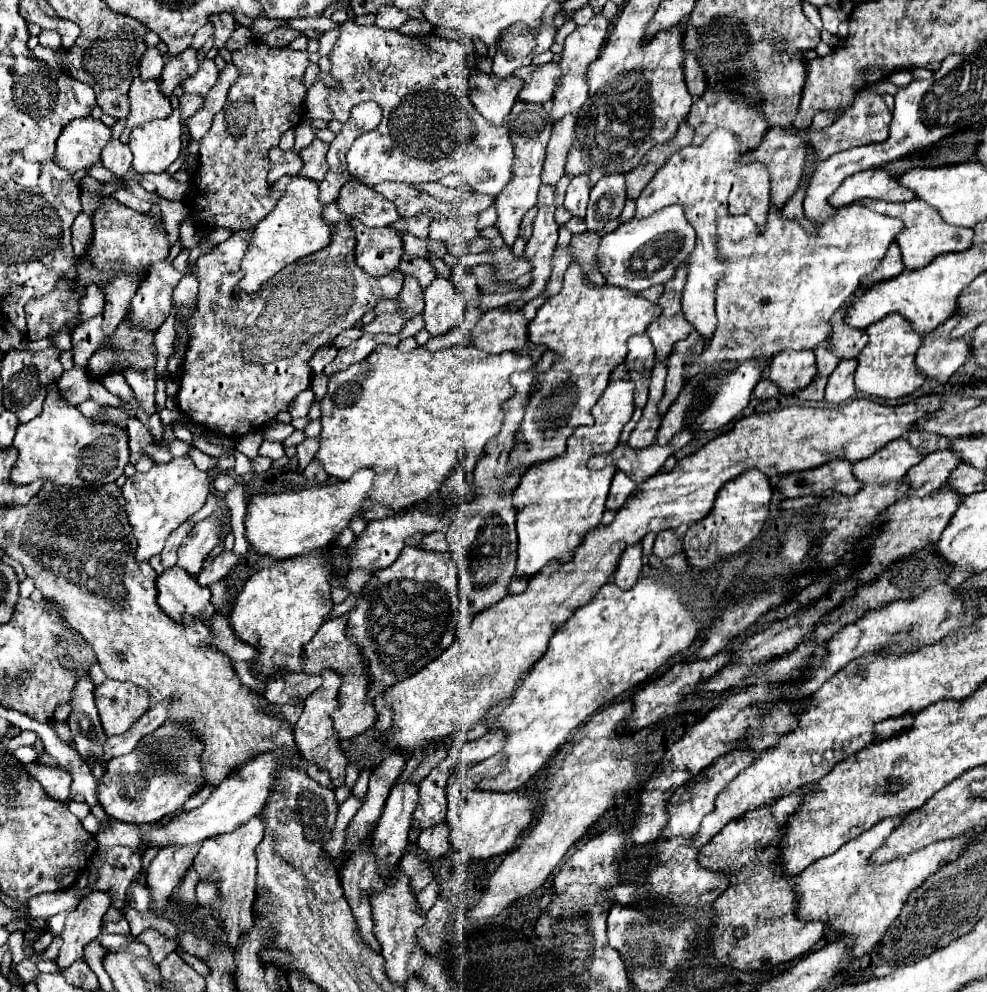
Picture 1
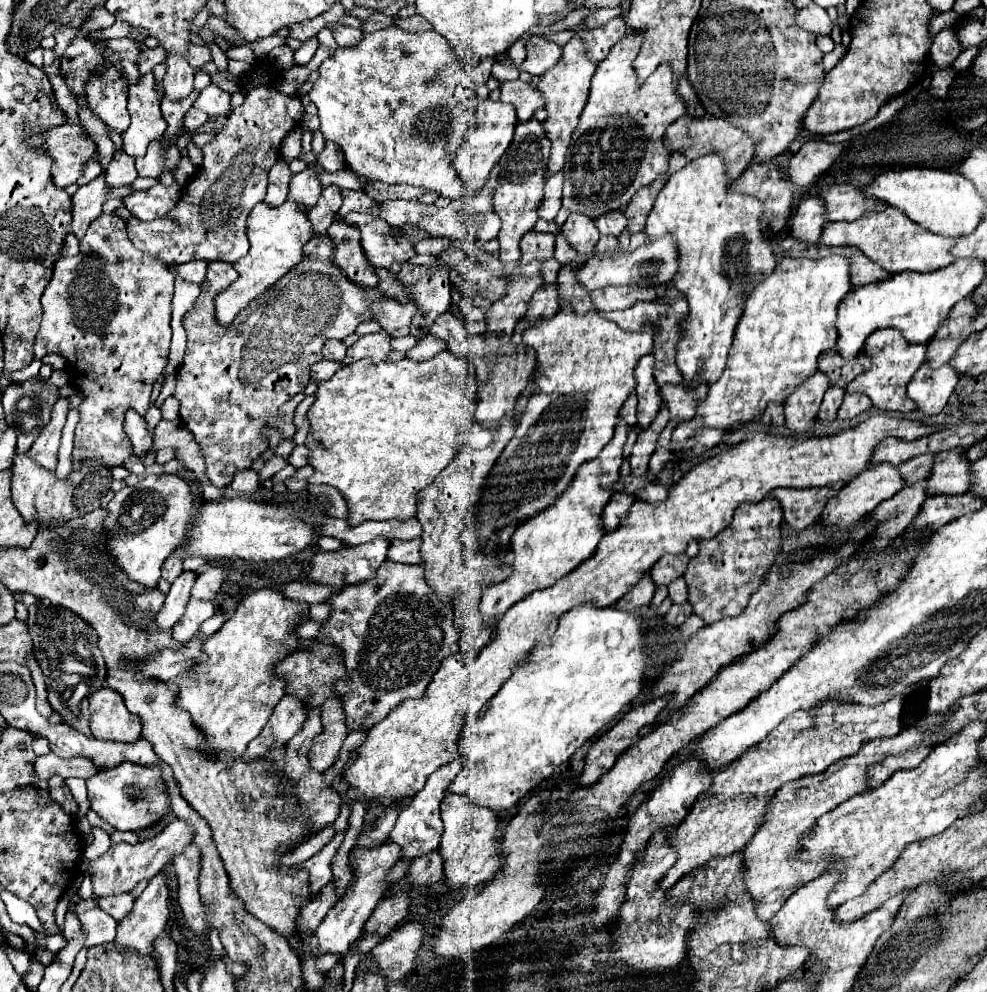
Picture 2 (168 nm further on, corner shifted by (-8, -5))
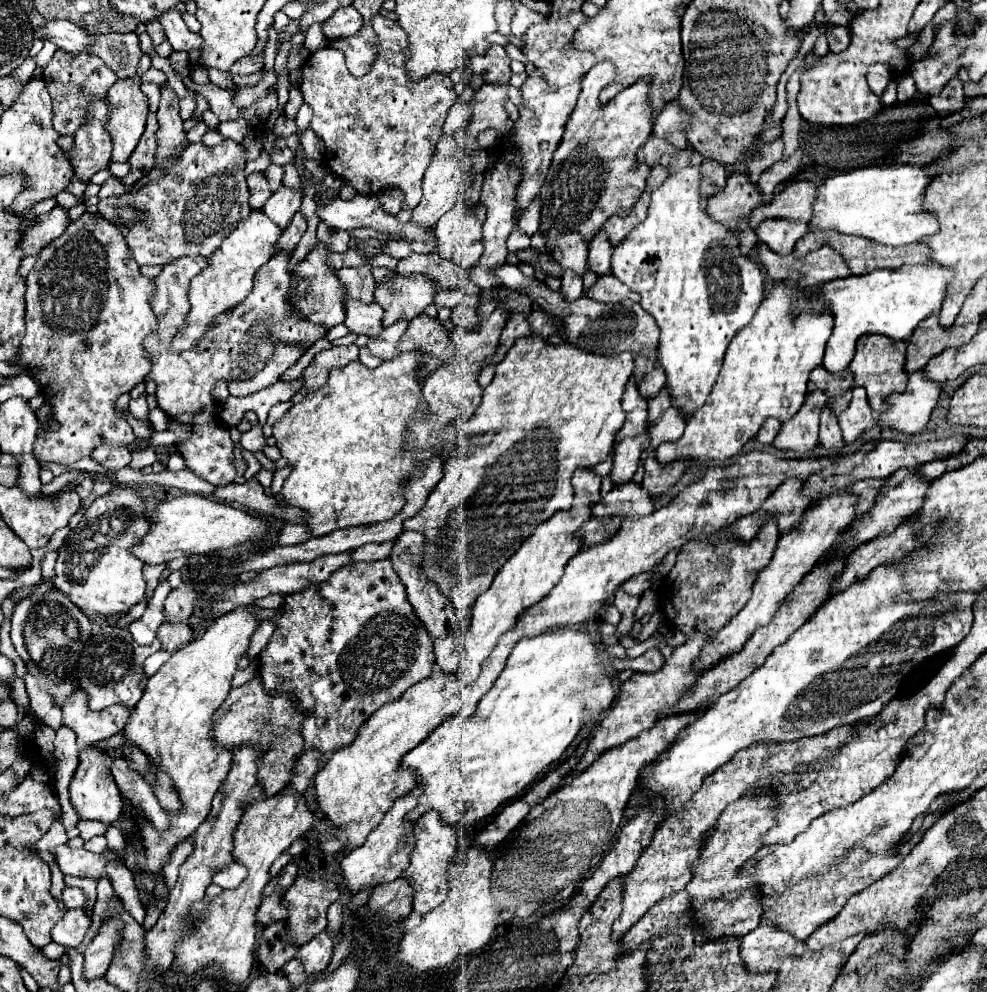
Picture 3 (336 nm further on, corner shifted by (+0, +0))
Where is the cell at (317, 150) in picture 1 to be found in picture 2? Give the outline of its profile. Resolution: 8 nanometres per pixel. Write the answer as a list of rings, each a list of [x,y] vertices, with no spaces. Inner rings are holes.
[[[304,169],[302,173],[294,175],[290,181],[290,191],[288,191],[288,201],[298,203],[302,209],[312,209],[322,193],[322,185],[316,177],[314,169]]]

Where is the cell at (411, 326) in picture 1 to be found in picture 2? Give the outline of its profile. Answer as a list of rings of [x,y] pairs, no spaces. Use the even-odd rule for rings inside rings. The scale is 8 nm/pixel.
[[[408,261],[401,263],[400,279],[402,287],[410,293],[417,313],[410,325],[410,335],[420,337],[430,331],[430,325],[438,315],[450,309],[452,285],[448,279],[448,269],[436,267],[414,267]]]

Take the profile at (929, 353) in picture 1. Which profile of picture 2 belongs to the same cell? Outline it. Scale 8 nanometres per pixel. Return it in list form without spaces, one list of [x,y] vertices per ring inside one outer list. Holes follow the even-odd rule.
[[[924,363],[908,383],[908,397],[922,413],[938,415],[946,407],[956,383],[958,373],[950,365],[930,369],[930,365]]]

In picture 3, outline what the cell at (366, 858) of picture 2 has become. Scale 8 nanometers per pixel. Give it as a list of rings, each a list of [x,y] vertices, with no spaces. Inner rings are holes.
[[[324,930],[318,936],[314,936],[310,942],[306,942],[296,956],[304,962],[304,972],[312,974],[328,966],[332,958],[332,948],[334,948],[334,938],[328,930]]]

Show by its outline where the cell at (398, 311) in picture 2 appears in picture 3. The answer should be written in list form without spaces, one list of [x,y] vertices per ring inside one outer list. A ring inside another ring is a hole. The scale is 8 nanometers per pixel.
[[[348,300],[344,324],[350,328],[350,332],[366,334],[366,336],[380,336],[380,332],[384,330],[382,316],[384,316],[384,308],[376,302],[364,304],[358,300]]]

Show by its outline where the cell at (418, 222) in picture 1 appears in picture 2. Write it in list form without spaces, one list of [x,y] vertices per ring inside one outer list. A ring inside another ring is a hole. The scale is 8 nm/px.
[[[350,213],[348,217],[344,217],[344,221],[350,221],[360,227],[360,243],[364,245],[368,263],[374,269],[388,269],[392,261],[402,263],[414,255],[412,241],[392,235],[388,231],[388,223],[382,219],[374,219],[368,213]]]

